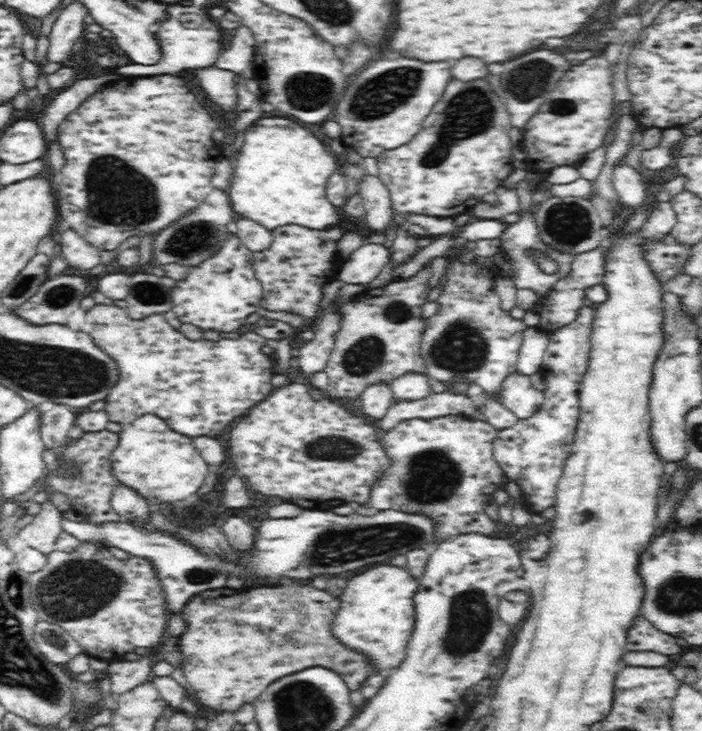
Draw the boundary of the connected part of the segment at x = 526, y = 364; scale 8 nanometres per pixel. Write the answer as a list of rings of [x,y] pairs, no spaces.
[[[536,326],[525,328],[516,368],[520,374],[531,375],[540,370],[549,343],[549,335]]]

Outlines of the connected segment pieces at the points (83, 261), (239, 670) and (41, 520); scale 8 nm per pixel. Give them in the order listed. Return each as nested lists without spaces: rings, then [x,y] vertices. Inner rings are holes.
[[[74,230],[62,232],[62,256],[68,267],[90,270],[100,264],[100,252]]]
[[[285,584],[284,586],[278,587],[262,586],[251,589],[233,589],[225,586],[224,588],[207,590],[194,596],[182,609],[184,618],[186,618],[186,622],[188,622],[188,632],[180,638],[180,650],[182,650],[182,654],[184,654],[182,672],[184,672],[184,676],[186,676],[188,684],[190,684],[190,688],[192,688],[192,692],[194,692],[196,700],[198,700],[202,706],[214,708],[214,710],[230,710],[230,712],[235,712],[242,704],[246,704],[246,702],[252,704],[275,680],[278,680],[280,677],[289,676],[294,672],[311,668],[312,664],[316,667],[324,666],[324,668],[331,669],[344,679],[344,682],[350,690],[358,690],[368,677],[374,676],[377,672],[373,672],[372,668],[368,668],[369,660],[364,660],[364,656],[360,656],[360,652],[352,652],[352,648],[348,648],[342,643],[336,644],[336,640],[332,640],[333,636],[328,636],[328,620],[332,620],[332,612],[336,612],[336,608],[340,609],[340,604],[338,597],[332,596],[332,594],[324,590],[316,589],[312,587],[311,584]]]
[[[42,504],[40,512],[34,516],[31,523],[20,529],[13,536],[18,536],[28,547],[36,548],[41,553],[49,555],[57,550],[56,541],[60,534],[64,532],[58,508],[54,504]]]

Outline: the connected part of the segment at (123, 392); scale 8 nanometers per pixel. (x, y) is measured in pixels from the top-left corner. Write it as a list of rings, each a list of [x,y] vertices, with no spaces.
[[[102,304],[92,306],[92,310],[86,310],[86,324],[83,324],[80,330],[87,332],[118,365],[119,380],[108,392],[103,409],[108,413],[110,422],[117,422],[122,426],[142,415],[156,415],[167,421],[172,430],[184,436],[192,439],[199,436],[216,439],[222,430],[233,426],[274,390],[270,384],[274,364],[266,354],[262,354],[266,338],[254,332],[216,342],[214,338],[188,340],[184,333],[166,321],[162,312],[134,320],[128,316],[126,308]]]

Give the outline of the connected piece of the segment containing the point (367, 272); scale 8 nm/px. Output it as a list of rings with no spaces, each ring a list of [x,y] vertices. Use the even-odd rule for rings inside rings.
[[[363,244],[362,248],[358,248],[356,252],[352,252],[350,260],[346,259],[342,262],[342,266],[336,270],[336,280],[341,280],[344,284],[368,285],[384,268],[388,262],[388,248],[380,246],[380,244]]]

